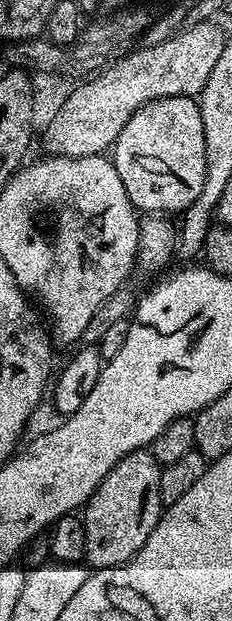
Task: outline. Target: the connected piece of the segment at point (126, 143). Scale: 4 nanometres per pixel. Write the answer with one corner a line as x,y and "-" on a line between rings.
188,95
163,97
140,107
123,125
111,158
127,189
127,197
141,213
183,213
203,193
205,138
201,105

